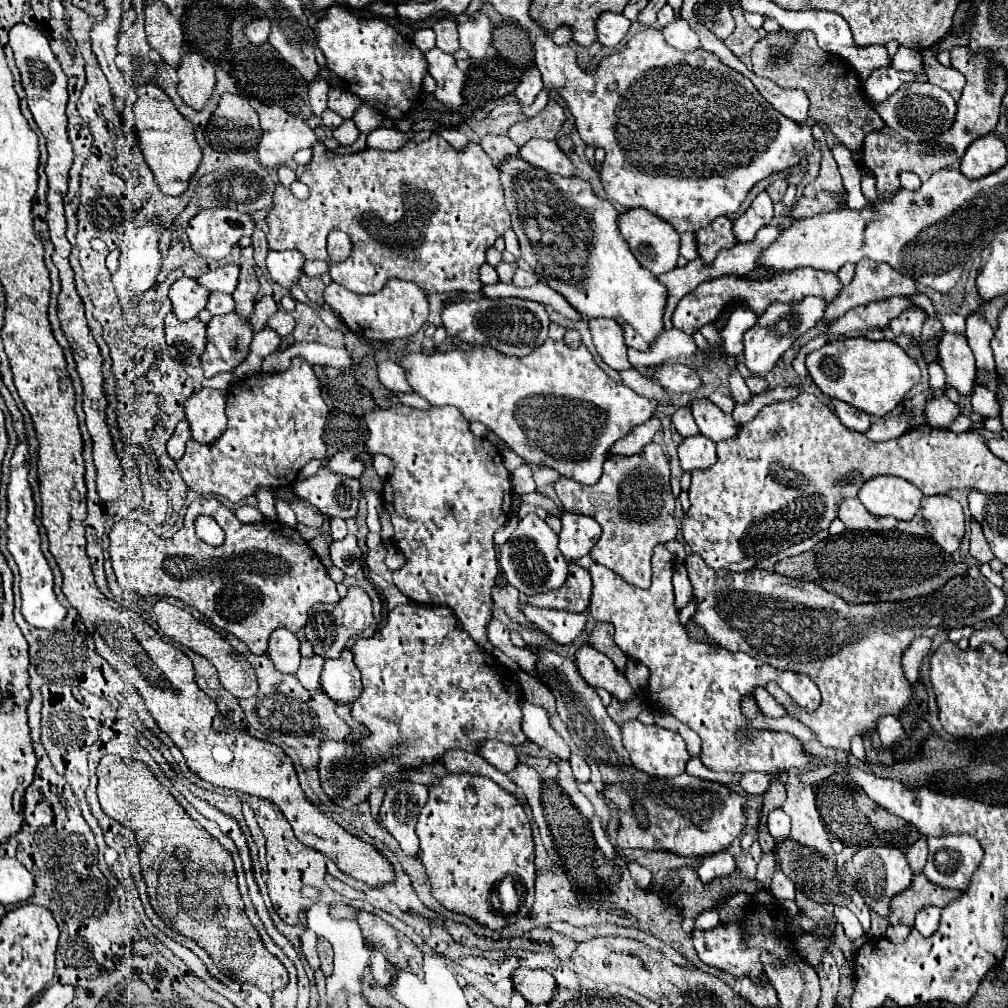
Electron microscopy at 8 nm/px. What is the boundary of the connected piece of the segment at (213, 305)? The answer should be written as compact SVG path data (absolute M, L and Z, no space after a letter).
M210 293L208 311L212 315L226 315L234 311L234 299L228 293Z

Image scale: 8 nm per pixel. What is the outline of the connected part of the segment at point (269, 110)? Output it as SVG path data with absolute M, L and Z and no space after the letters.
M262 105L258 109L262 139L258 159L264 167L276 169L292 161L294 153L314 143L316 135L300 117L288 115L278 105Z

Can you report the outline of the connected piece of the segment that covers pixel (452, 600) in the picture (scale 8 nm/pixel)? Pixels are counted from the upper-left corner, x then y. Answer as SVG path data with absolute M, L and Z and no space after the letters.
M398 405L398 407L390 407L390 409L376 409L372 413L368 413L366 417L366 427L368 427L368 449L372 453L384 453L394 461L394 473L388 477L388 481L384 483L384 491L382 491L382 499L384 499L384 507L390 513L392 525L394 525L394 545L402 551L402 555L406 557L404 567L394 571L392 579L394 585L412 601L420 603L420 605L444 605L448 609L452 609L452 613L458 617L458 621L462 623L462 629L486 651L492 653L492 645L488 641L488 633L486 633L486 625L492 621L492 609L494 609L494 601L492 601L492 589L496 585L496 575L498 575L498 561L496 561L496 551L494 551L494 533L510 519L510 507L512 507L512 485L510 485L510 473L506 471L506 467L502 465L502 457L496 451L496 447L486 441L486 439L476 439L470 429L468 429L468 421L462 417L462 413L456 407L432 407L428 411L420 411L420 409L412 409L406 405Z

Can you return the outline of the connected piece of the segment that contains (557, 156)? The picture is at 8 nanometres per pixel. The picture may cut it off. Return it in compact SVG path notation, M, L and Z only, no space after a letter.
M532 139L524 147L520 147L518 153L524 161L528 161L534 167L540 167L548 173L558 173L562 177L576 175L576 167L570 161L570 157L556 145L556 141L546 139Z

